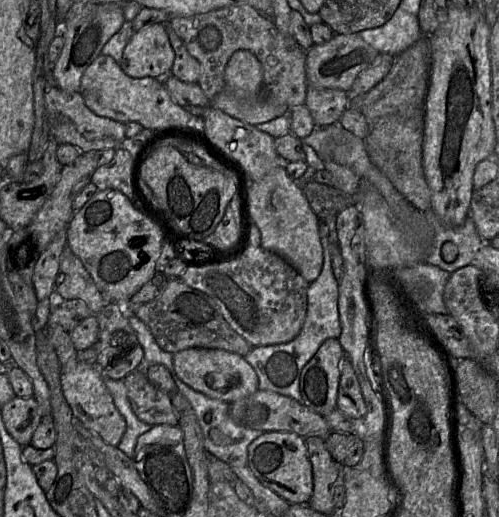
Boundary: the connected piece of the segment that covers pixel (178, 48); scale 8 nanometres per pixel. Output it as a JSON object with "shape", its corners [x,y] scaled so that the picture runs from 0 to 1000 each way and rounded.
{"shape":[[[335,44],[333,58],[351,103],[343,143],[367,159],[395,161],[403,143],[401,122],[377,101],[365,75]]]}

